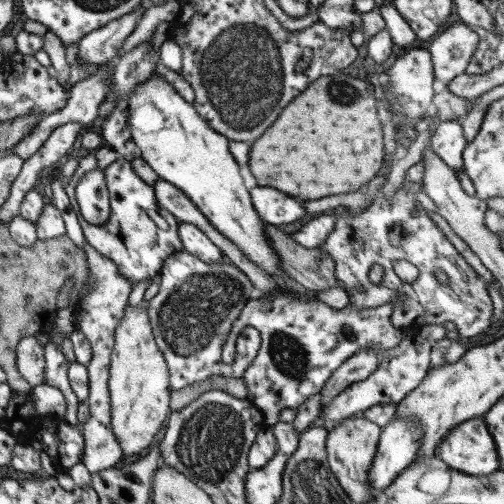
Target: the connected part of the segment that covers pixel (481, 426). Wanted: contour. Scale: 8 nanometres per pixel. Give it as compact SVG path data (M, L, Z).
M482 416L464 420L445 433L435 447L435 457L449 468L473 476L486 475L499 469L497 450Z

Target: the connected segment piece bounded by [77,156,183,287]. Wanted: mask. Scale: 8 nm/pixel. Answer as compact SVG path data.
M117 156L103 167L103 180L108 192L109 216L104 224L91 225L80 216L78 224L86 244L100 256L115 264L117 273L136 286L160 274L164 261L183 250L178 238L178 220L161 208L154 197L153 187L133 172L128 160Z

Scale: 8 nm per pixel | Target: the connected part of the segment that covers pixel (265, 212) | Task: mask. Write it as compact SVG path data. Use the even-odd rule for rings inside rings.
M255 185L248 191L253 209L266 224L286 225L305 216L301 200L295 200L279 190Z

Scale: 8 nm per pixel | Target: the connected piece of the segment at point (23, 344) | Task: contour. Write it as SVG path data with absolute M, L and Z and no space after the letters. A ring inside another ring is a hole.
M34 335L19 338L15 348L16 370L34 387L44 382L44 345Z

